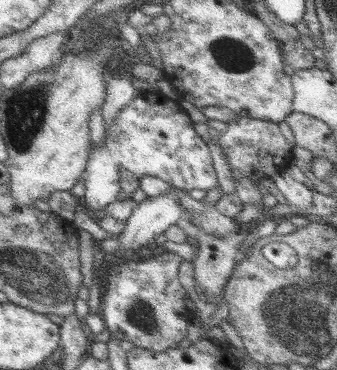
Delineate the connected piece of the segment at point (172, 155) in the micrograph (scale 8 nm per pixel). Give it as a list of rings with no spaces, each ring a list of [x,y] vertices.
[[[158,91],[136,92],[131,102],[127,102],[113,116],[113,120],[107,126],[107,132],[104,132],[103,140],[95,148],[90,148],[87,159],[83,177],[81,178],[84,192],[83,196],[80,197],[80,201],[84,210],[94,219],[100,216],[107,204],[111,204],[111,201],[116,200],[115,196],[120,191],[117,171],[126,171],[135,180],[139,180],[141,177],[154,177],[163,180],[163,183],[179,191],[207,191],[218,186],[208,152],[208,145],[204,144],[203,140],[197,136],[195,130],[193,130],[193,123],[177,101],[166,98]]]

